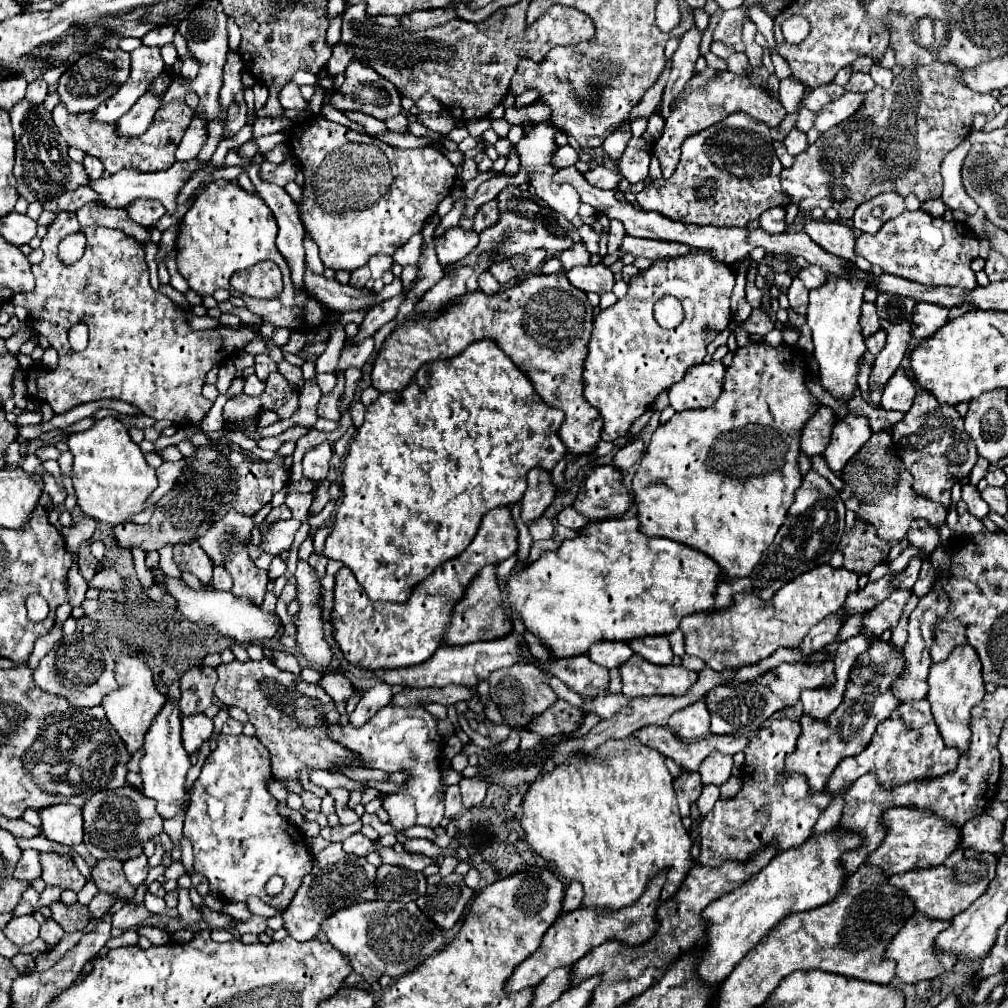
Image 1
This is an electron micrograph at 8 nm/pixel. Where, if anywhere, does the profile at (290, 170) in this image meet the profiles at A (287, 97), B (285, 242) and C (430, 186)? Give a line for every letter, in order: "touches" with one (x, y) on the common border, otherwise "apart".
A: apart
B: touches (268, 180)
C: touches (297, 160)

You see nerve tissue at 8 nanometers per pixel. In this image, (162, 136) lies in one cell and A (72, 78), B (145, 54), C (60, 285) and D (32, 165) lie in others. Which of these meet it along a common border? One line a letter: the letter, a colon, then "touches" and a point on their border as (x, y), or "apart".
A: touches (72, 112)
B: touches (102, 121)
C: apart
D: touches (59, 131)

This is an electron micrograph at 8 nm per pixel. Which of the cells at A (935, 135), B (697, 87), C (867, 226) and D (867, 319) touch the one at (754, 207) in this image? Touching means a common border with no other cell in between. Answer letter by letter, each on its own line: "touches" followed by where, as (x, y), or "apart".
A: touches (781, 186)
B: touches (684, 140)
C: apart
D: apart

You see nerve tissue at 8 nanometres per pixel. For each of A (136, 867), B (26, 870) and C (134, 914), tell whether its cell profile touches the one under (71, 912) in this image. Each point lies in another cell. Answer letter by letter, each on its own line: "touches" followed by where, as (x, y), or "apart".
A: apart
B: apart
C: apart

